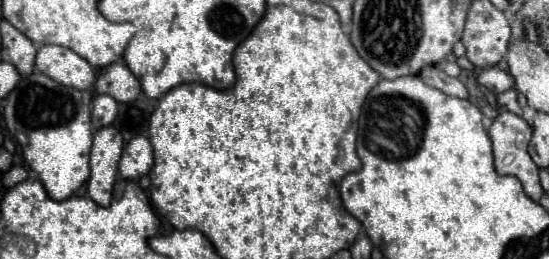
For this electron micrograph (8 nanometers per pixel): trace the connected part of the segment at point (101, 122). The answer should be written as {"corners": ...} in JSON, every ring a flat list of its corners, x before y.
{"corners":[[94,97,94,107,92,107,92,125,96,129,110,125,116,119,118,103,112,101,112,97]]}

